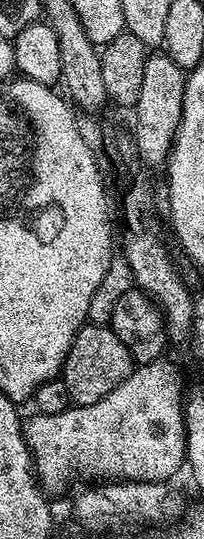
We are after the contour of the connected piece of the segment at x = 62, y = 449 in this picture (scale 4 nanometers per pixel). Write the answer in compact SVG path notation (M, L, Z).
M160 357L134 368L131 376L108 392L98 403L74 406L63 412L38 413L22 424L25 441L33 453L34 469L46 492L65 488L73 477L168 482L187 461L185 452L185 390L176 365Z

